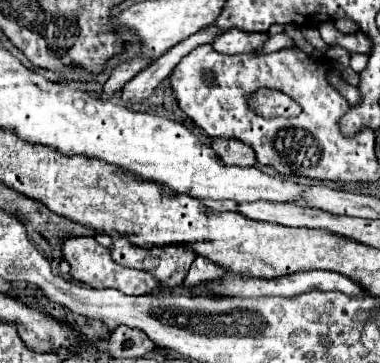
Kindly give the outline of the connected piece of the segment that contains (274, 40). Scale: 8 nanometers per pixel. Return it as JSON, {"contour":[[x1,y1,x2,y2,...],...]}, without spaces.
{"contour":[[277,33,271,35,263,47,261,53,275,53,275,51,283,51,283,49,301,49,291,37,287,37,285,33]]}

